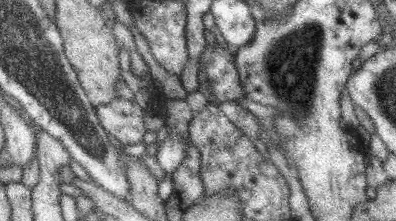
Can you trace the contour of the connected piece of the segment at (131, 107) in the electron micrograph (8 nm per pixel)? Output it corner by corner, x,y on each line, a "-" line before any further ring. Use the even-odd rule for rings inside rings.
116,98
95,108
102,127
120,143
132,145
143,141
142,137
147,129
144,122
139,119
141,111
135,101

